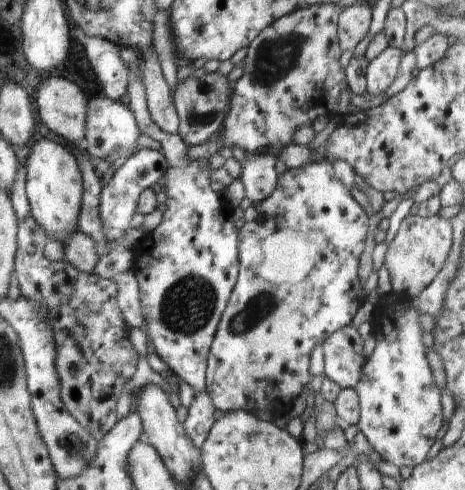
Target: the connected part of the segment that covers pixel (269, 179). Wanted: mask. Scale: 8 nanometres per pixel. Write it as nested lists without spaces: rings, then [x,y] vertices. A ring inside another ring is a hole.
[[[272,154],[247,155],[246,165],[242,167],[241,177],[245,196],[254,205],[264,201],[274,191],[278,176],[274,170],[277,156]]]

